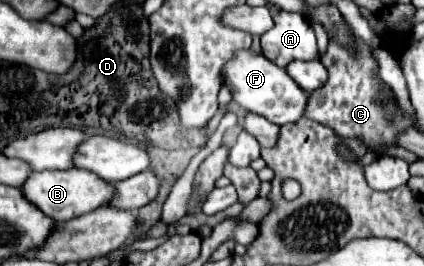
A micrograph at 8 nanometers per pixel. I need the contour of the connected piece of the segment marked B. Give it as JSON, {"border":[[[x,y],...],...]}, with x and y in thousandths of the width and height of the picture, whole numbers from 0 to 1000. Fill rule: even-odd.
{"border":[[[165,632],[165,639],[127,639],[127,647],[75,647],[66,677],[47,699],[47,722],[66,759],[94,782],[113,820],[132,835],[156,835],[165,820],[184,820],[184,805],[208,805],[212,789],[236,782],[264,744],[264,684],[241,684],[222,647]]]}

